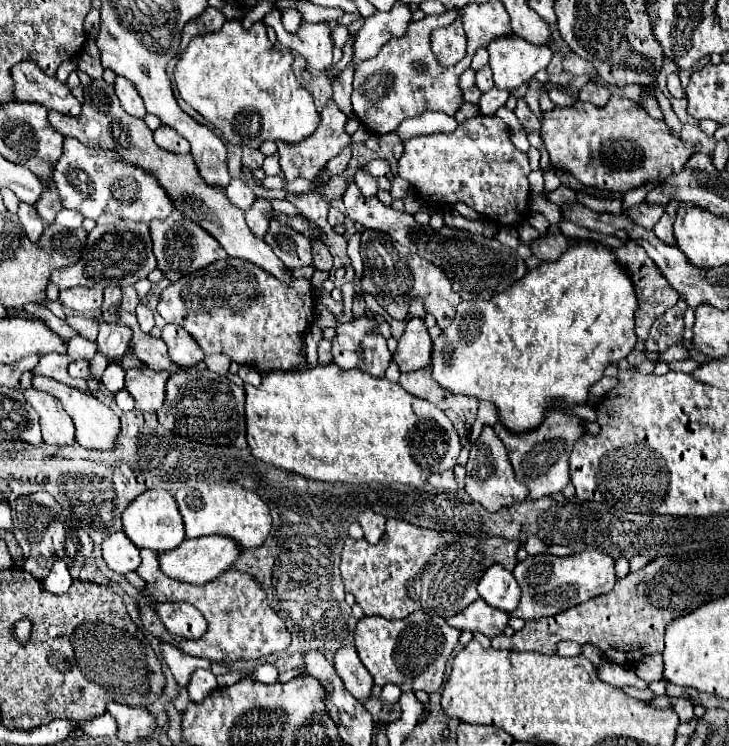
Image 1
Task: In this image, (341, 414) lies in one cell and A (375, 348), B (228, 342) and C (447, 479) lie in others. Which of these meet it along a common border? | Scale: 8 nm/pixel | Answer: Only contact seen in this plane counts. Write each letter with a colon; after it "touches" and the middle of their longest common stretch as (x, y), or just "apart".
A: touches (359, 369)
B: touches (284, 371)
C: touches (437, 472)

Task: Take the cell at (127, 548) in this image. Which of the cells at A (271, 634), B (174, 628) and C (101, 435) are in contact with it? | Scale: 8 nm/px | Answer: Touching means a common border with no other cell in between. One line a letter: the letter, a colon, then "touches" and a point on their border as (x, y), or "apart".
A: touches (140, 561)
B: apart
C: apart

